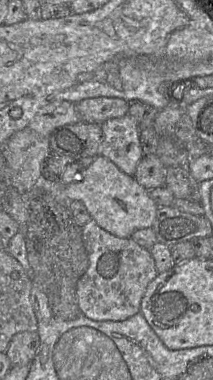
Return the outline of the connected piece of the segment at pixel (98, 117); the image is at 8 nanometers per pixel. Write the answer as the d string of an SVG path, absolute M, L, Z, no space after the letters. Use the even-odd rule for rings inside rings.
M95 97L83 99L75 106L83 122L101 124L128 114L129 102L117 97Z

